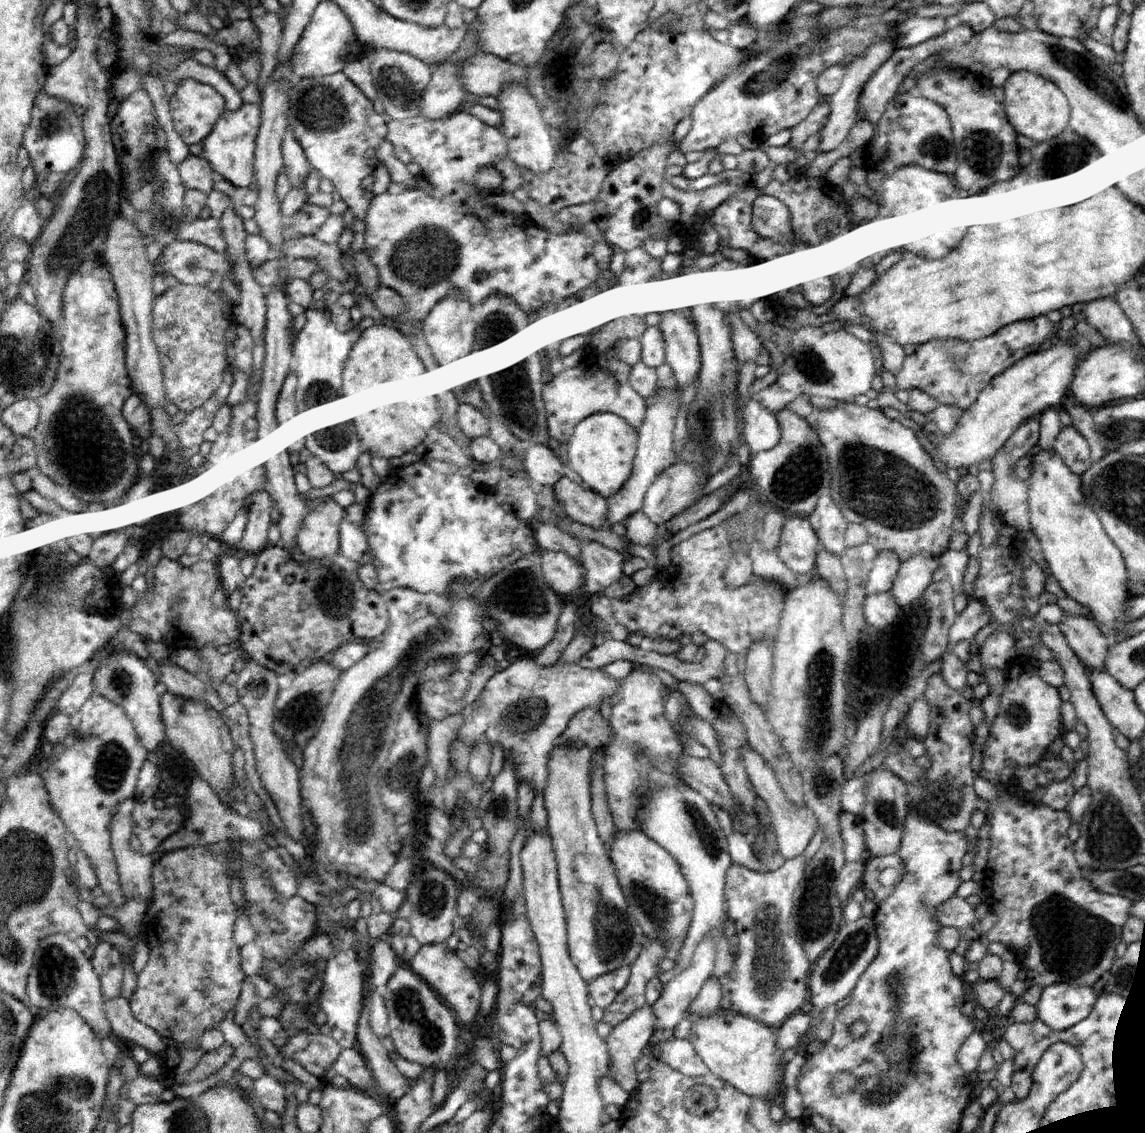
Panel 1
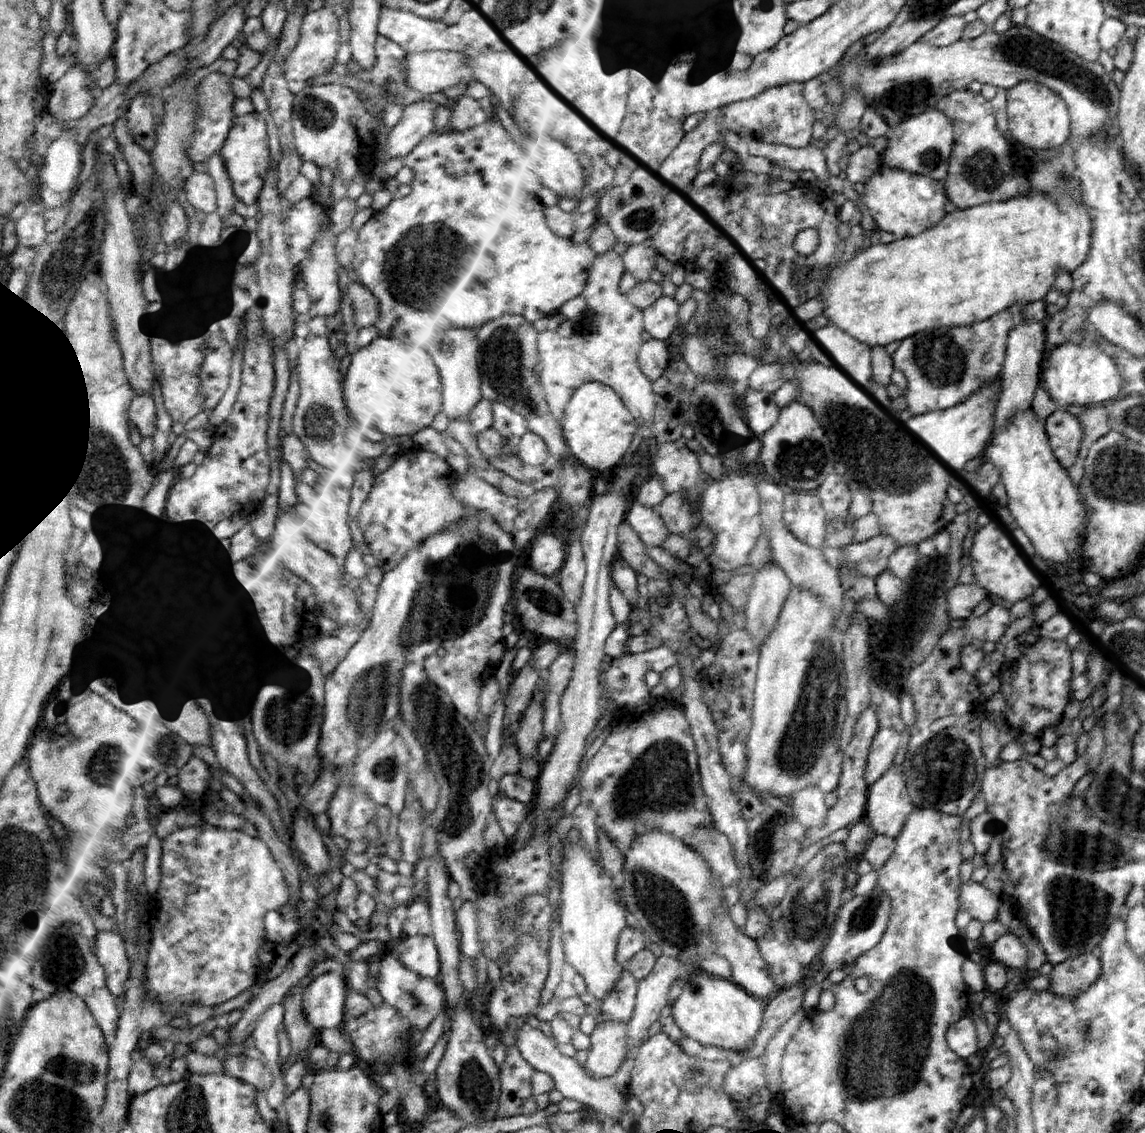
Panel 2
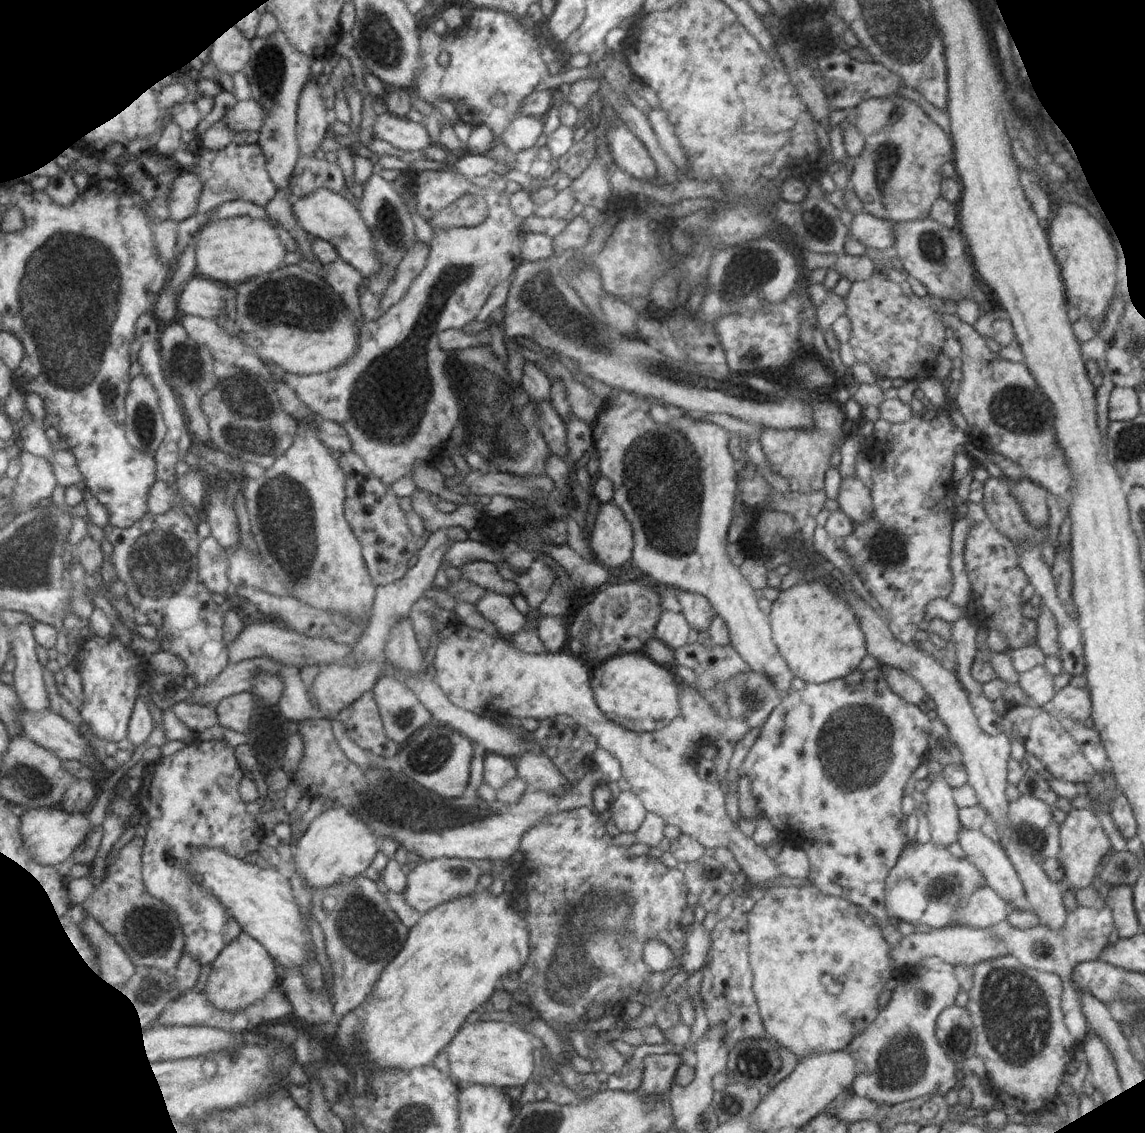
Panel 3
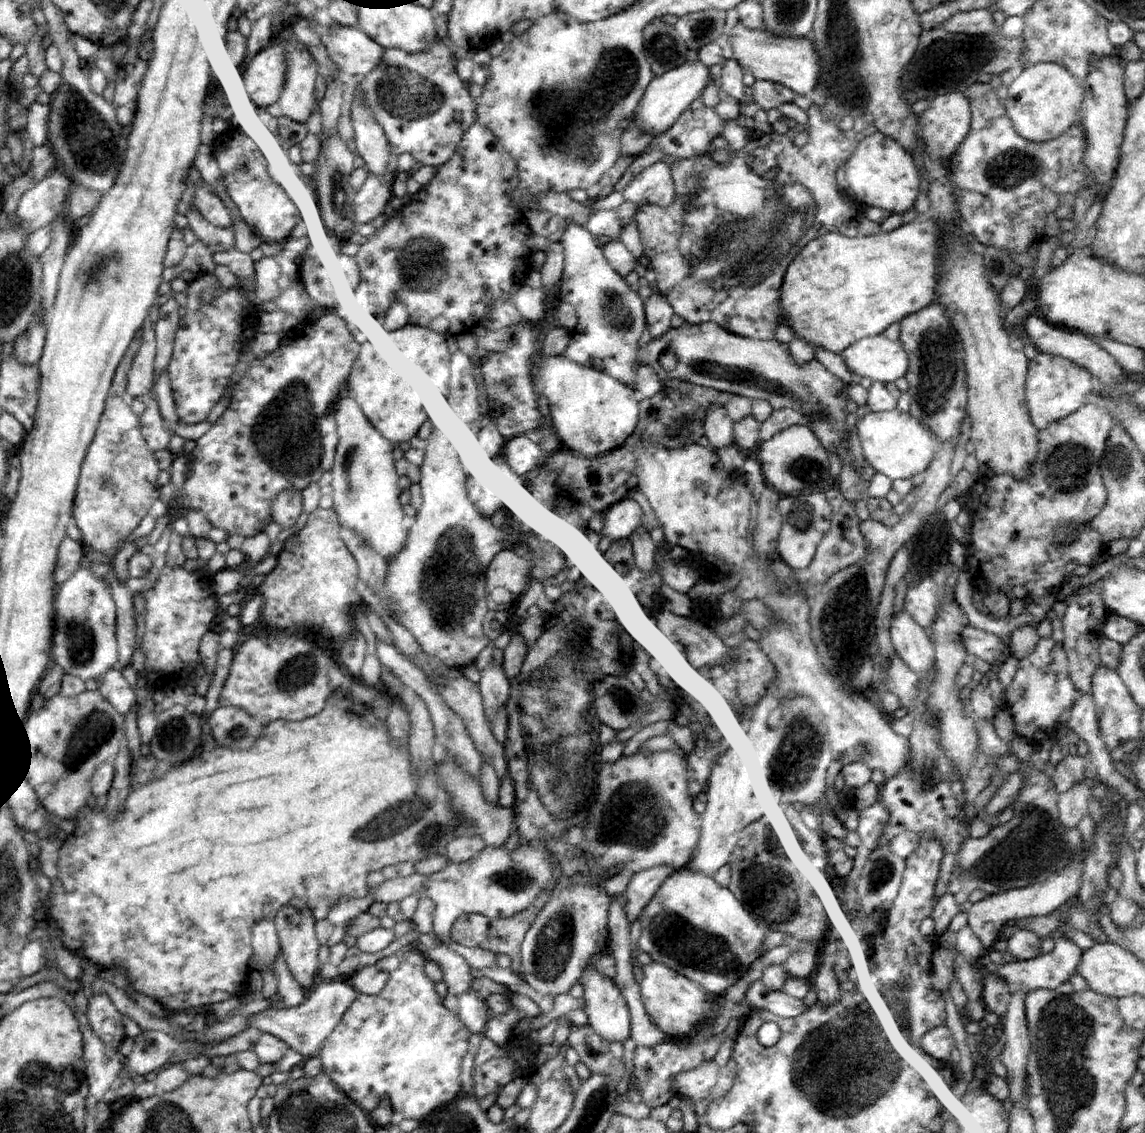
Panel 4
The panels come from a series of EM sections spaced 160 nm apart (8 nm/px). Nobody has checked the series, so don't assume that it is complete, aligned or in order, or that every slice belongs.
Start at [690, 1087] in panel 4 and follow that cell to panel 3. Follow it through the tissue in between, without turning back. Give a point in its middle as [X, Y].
[184, 189]

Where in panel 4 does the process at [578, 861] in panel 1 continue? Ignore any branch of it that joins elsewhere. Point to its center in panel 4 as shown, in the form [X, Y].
[608, 1014]

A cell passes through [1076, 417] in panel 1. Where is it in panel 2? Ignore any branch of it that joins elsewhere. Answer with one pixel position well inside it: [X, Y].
[1095, 420]

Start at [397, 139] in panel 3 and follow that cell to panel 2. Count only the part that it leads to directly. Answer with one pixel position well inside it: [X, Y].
[535, 1046]

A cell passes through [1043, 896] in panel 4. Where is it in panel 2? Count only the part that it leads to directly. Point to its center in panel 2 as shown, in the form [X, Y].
[983, 905]

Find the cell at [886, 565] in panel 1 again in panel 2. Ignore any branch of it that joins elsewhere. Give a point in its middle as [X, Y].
[872, 557]

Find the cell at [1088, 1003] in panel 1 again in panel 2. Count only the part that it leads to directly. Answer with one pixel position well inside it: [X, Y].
[1077, 974]

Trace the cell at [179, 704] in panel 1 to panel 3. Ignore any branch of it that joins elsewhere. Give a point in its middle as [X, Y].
[872, 233]

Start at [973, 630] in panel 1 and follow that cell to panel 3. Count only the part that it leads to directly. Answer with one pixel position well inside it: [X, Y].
[233, 712]

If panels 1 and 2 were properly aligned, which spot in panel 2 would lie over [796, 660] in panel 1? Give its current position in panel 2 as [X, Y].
[800, 635]

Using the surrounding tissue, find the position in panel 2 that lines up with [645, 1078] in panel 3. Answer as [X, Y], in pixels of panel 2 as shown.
[767, 90]

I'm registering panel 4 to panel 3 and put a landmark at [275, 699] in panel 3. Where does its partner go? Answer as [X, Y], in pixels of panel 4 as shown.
[902, 600]

